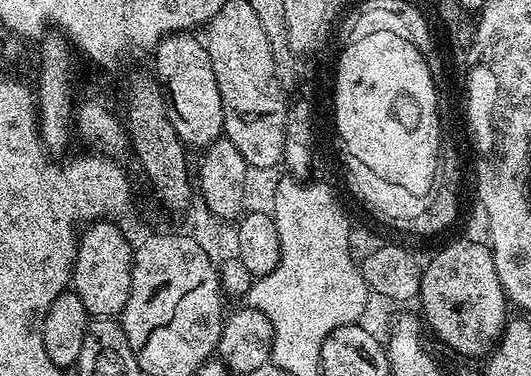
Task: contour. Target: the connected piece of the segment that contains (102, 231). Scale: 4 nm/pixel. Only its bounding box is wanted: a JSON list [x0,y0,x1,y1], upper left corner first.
[72,220,135,319]

